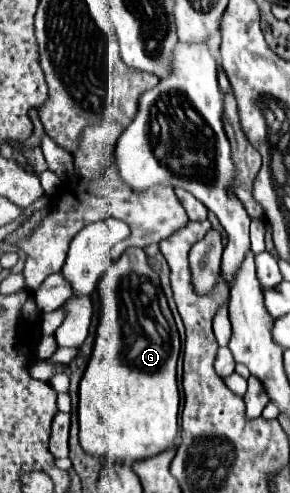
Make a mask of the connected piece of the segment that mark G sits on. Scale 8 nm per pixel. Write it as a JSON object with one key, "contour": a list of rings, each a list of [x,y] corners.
{"contour":[[[127,248],[119,260],[111,262],[97,288],[101,302],[97,338],[79,384],[79,440],[87,454],[115,464],[133,464],[135,460],[161,454],[175,444],[179,412],[179,388],[175,378],[181,350],[179,332],[161,290],[159,276],[147,264],[147,254],[141,248]]]}

